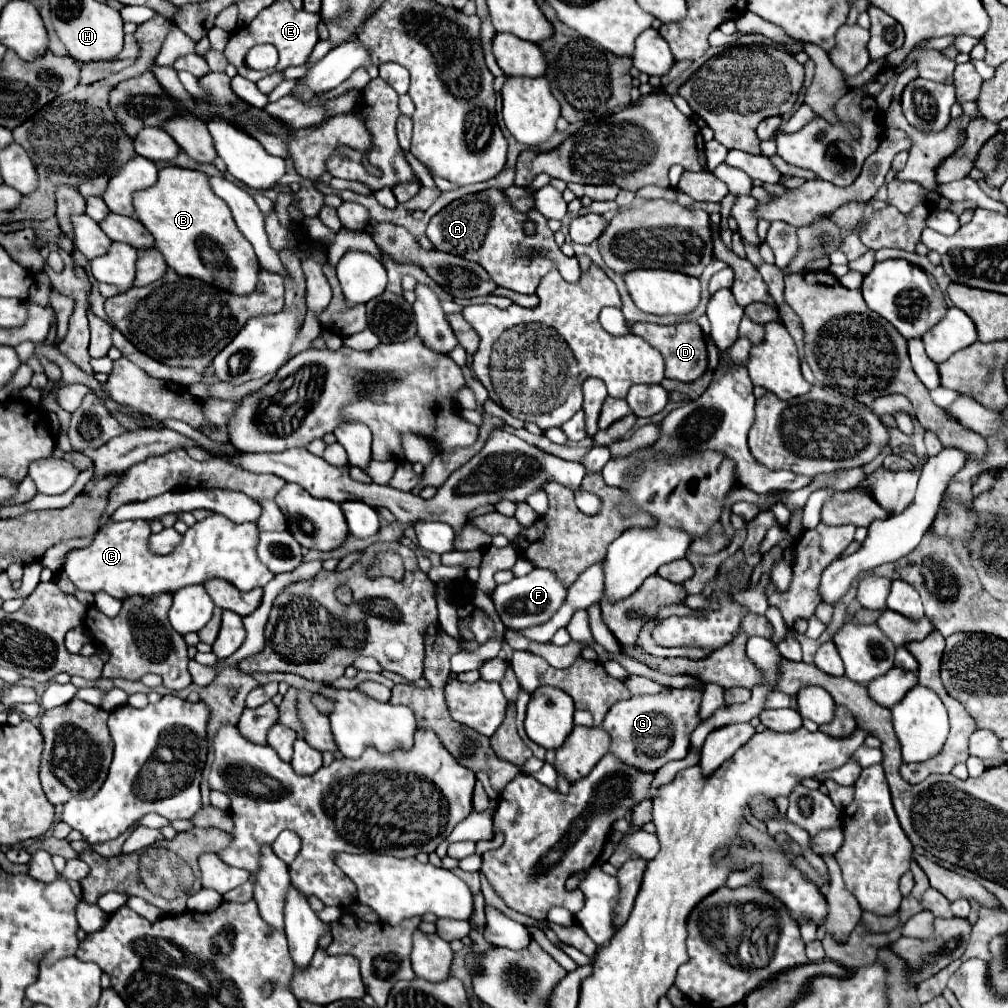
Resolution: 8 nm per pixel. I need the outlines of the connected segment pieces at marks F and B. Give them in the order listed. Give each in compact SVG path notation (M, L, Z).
M532 569L528 575L512 579L504 585L498 585L494 589L492 601L494 601L494 609L500 617L500 621L508 627L508 629L526 629L532 625L540 625L546 619L552 617L552 613L562 605L564 597L566 597L566 587L558 581L558 577L552 571L546 569Z
M164 167L150 189L134 193L134 215L152 233L154 247L178 275L198 277L236 295L248 295L258 283L258 259L250 241L238 231L230 209L210 191L202 171Z

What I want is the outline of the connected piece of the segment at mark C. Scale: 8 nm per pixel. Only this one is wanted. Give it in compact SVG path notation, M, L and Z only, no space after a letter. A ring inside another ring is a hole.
M214 513L212 517L192 525L184 533L182 543L167 555L152 555L148 551L148 537L148 521L110 521L104 529L96 531L90 547L68 553L64 573L76 585L76 589L88 593L104 591L120 601L134 595L156 597L162 593L174 593L186 585L202 585L214 577L226 579L242 591L250 591L254 587L264 587L274 577L266 565L258 563L256 523L236 525L224 515Z

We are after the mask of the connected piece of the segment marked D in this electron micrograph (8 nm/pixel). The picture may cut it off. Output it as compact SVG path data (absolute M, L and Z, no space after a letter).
M680 321L674 325L654 325L654 323L634 323L632 325L634 335L646 339L654 349L658 349L664 357L666 365L666 377L676 381L696 381L702 377L702 373L708 367L708 355L706 355L706 341L704 335L694 321Z

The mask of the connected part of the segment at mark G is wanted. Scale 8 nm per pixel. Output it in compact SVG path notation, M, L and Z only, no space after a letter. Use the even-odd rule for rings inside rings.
M670 689L668 693L662 693L662 695L640 695L640 697L632 697L628 701L616 703L606 713L606 719L602 721L602 729L610 735L610 753L618 755L618 759L622 759L622 763L628 763L628 767L634 767L646 773L658 771L668 761L684 759L688 755L690 733L700 723L698 707L702 701L702 693L704 689Z

